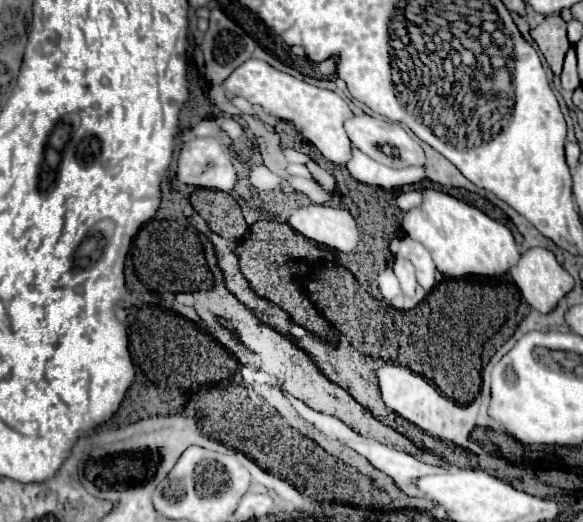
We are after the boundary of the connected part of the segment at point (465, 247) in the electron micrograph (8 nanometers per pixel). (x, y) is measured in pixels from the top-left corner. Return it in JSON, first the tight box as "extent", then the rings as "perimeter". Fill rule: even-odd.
{"extent":[404,189,518,277],"perimeter":[[[426,189],[420,209],[412,209],[404,215],[404,231],[420,241],[432,255],[438,271],[444,277],[450,275],[506,275],[514,263],[518,263],[518,245],[512,231],[502,223],[490,219],[476,207],[466,205],[446,193]]]}

